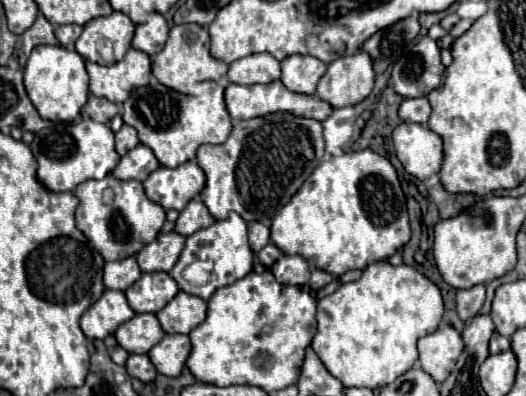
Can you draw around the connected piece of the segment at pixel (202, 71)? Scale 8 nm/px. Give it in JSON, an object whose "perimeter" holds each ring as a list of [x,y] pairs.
{"perimeter":[[[196,23],[174,25],[170,29],[170,37],[168,37],[164,49],[158,55],[154,55],[154,59],[152,59],[154,77],[162,85],[166,85],[166,87],[170,87],[178,93],[184,93],[184,95],[188,95],[190,87],[200,83],[200,81],[218,81],[218,79],[222,79],[226,75],[226,71],[228,71],[228,65],[210,55],[208,31],[202,25],[196,25]]]}

